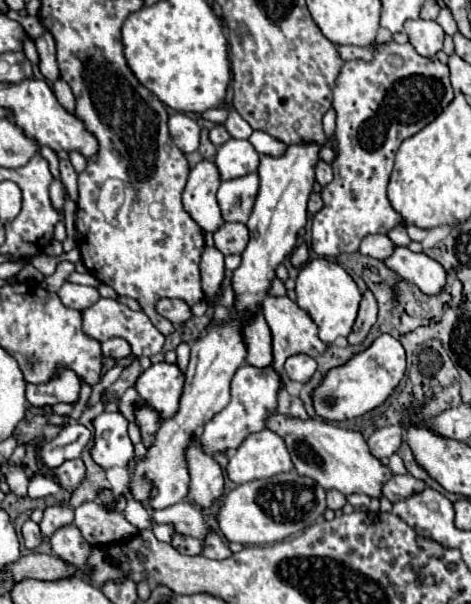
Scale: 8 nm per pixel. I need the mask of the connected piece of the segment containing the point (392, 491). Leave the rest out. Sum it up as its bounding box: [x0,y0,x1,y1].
[382,474,426,502]

